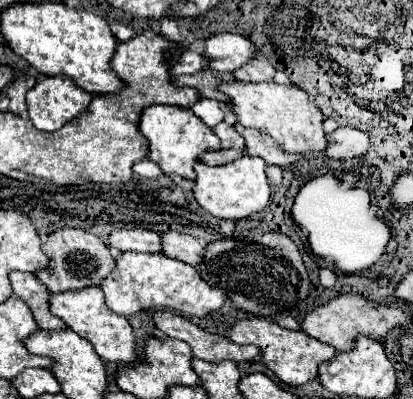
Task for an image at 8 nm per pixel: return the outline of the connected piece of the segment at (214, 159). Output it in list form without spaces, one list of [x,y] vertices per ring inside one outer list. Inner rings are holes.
[[[245,148],[241,150],[217,150],[217,152],[205,152],[201,156],[201,162],[209,164],[209,166],[219,166],[219,164],[227,164],[231,160],[237,160],[245,156]]]

